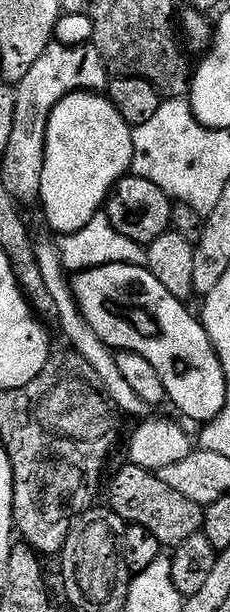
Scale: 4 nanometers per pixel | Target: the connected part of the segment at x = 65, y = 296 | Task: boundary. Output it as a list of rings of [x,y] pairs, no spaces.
[[[36,240],[35,254],[37,255],[37,264],[41,266],[41,276],[45,279],[45,287],[48,288],[49,295],[53,295],[59,329],[63,332],[64,339],[71,344],[68,346],[74,353],[81,355],[81,359],[85,359],[85,363],[89,363],[89,367],[93,367],[93,371],[97,371],[97,379],[101,379],[105,391],[111,396],[111,402],[120,414],[128,413],[129,416],[135,417],[134,419],[146,418],[149,413],[148,405],[135,394],[133,387],[129,387],[125,375],[121,375],[121,367],[117,367],[115,362],[116,354],[108,349],[105,343],[101,343],[97,331],[93,331],[93,327],[89,327],[89,322],[85,319],[81,307],[76,303],[71,290],[71,277],[67,268],[61,263],[58,244],[54,240]]]

